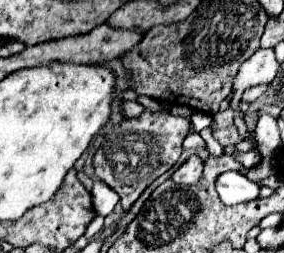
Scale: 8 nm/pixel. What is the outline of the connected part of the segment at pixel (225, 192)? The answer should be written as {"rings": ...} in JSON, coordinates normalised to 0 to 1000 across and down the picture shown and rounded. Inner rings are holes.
{"rings":[[[796,676],[796,684],[768,692],[761,755],[796,810],[838,810],[838,802],[908,787],[915,739],[901,723],[873,715],[866,700],[852,700],[838,676]]]}

